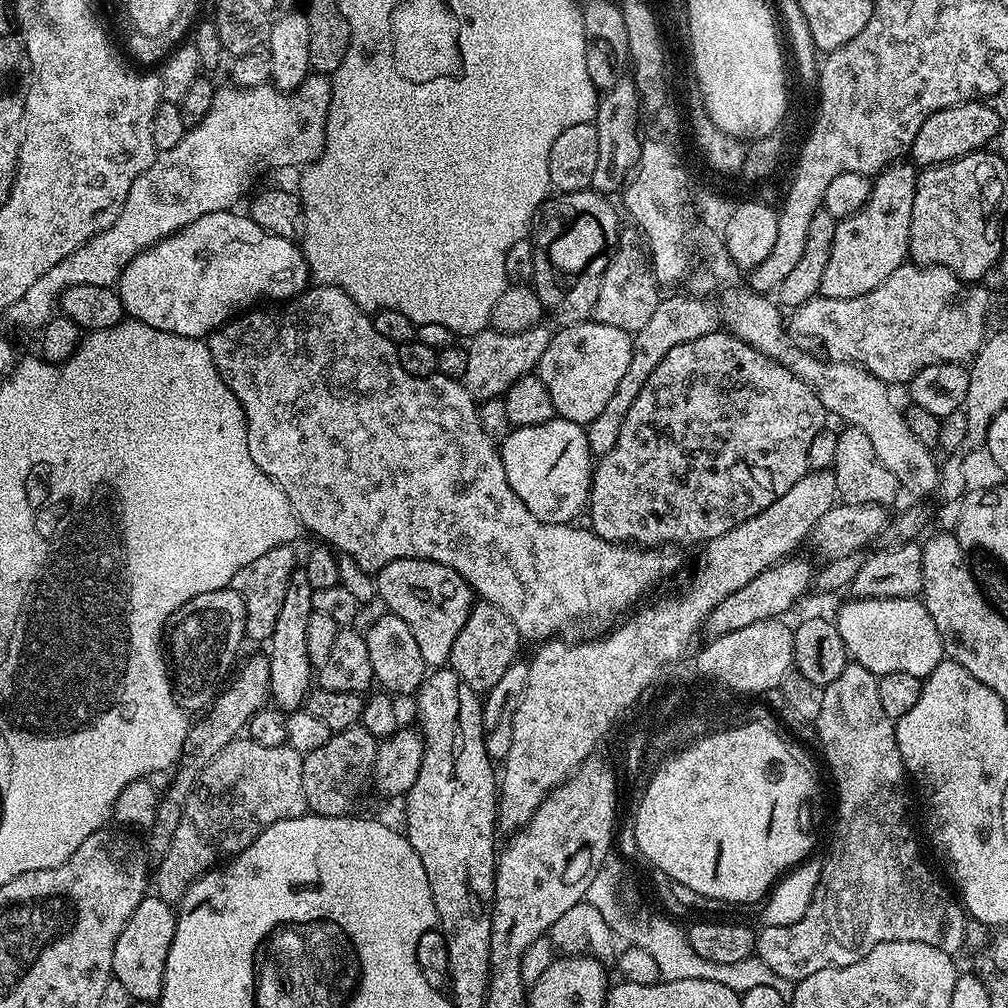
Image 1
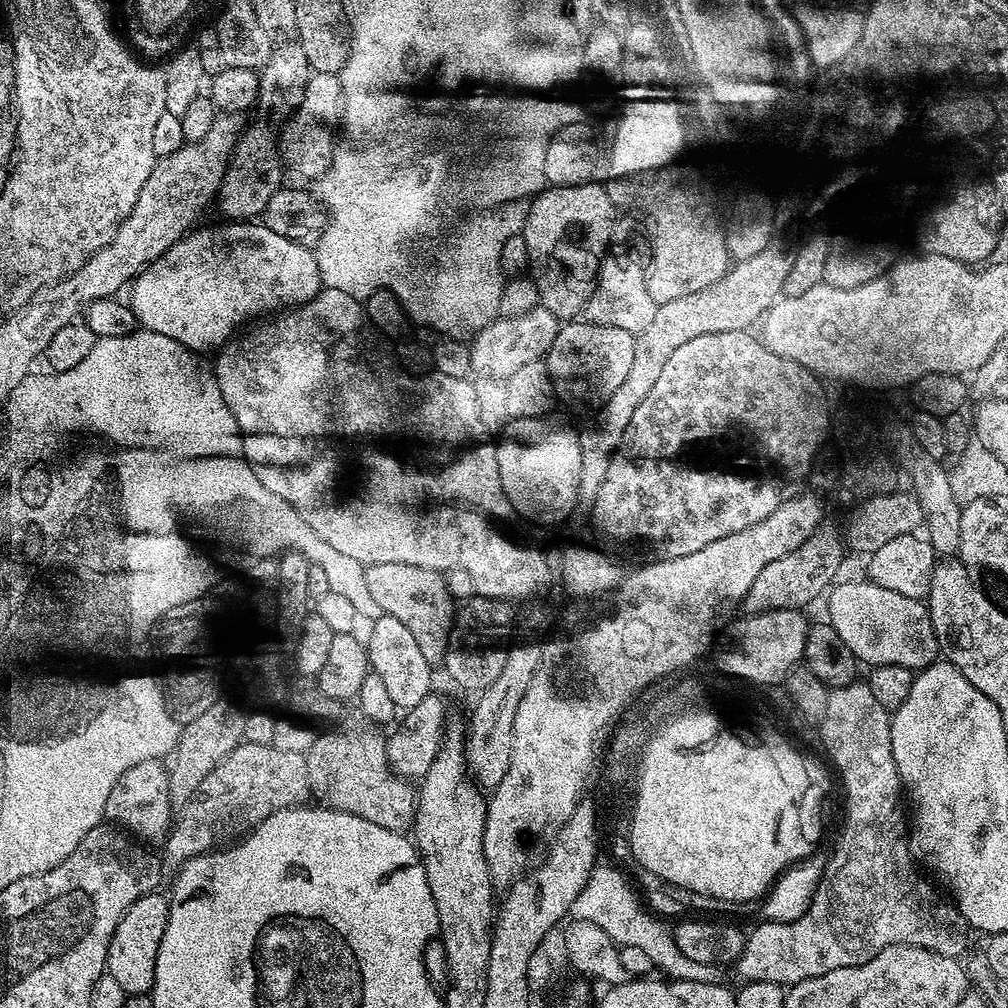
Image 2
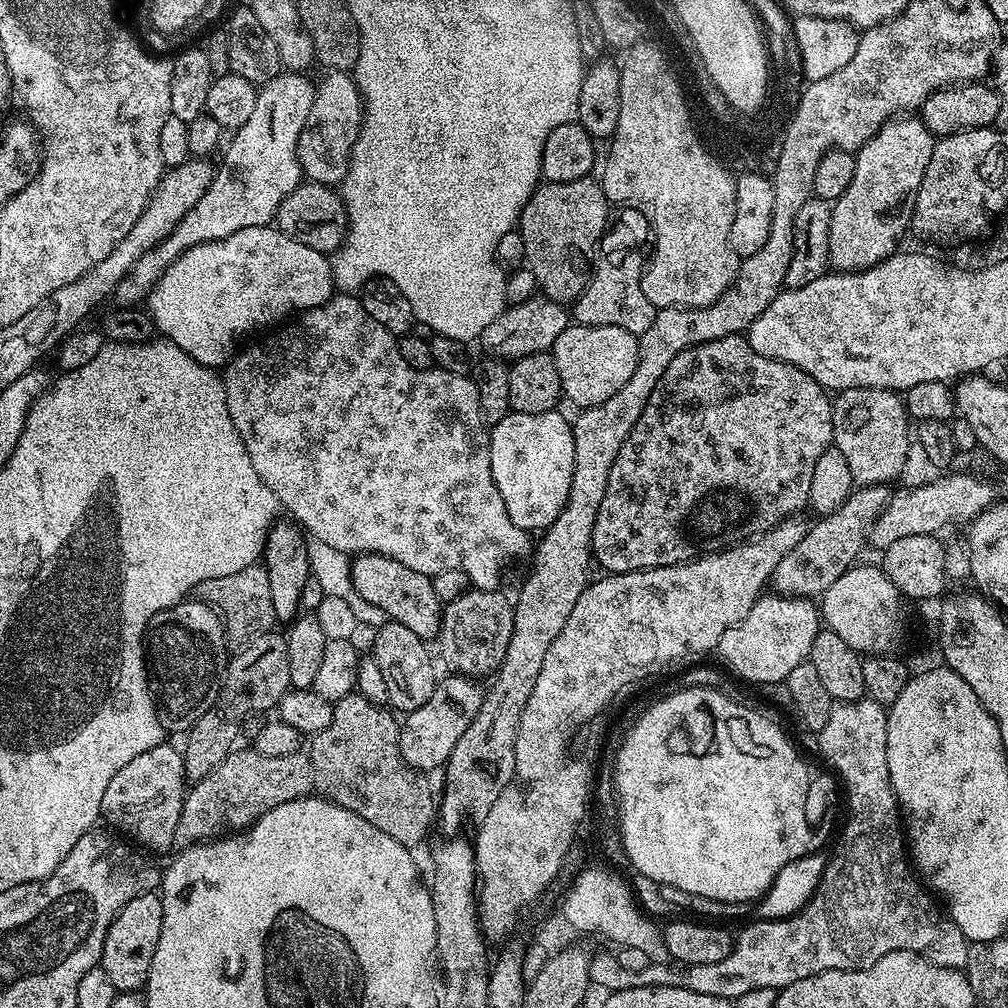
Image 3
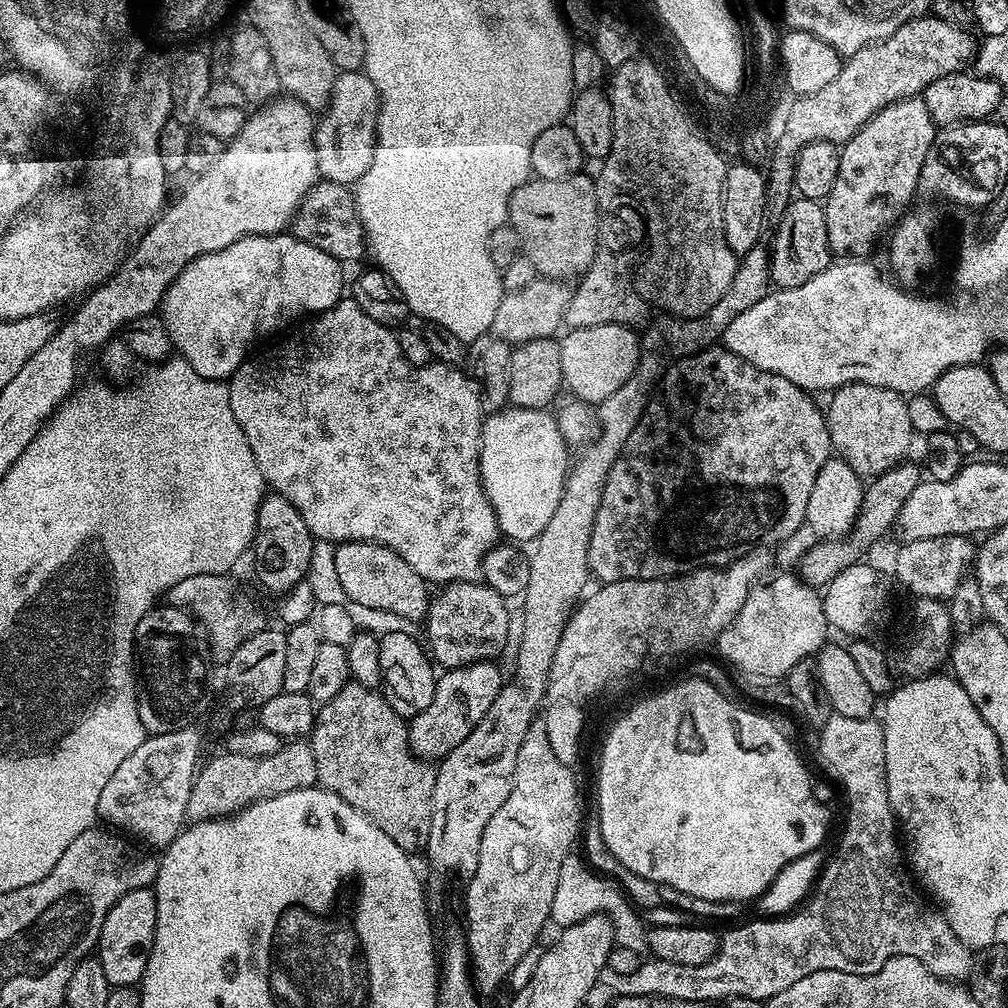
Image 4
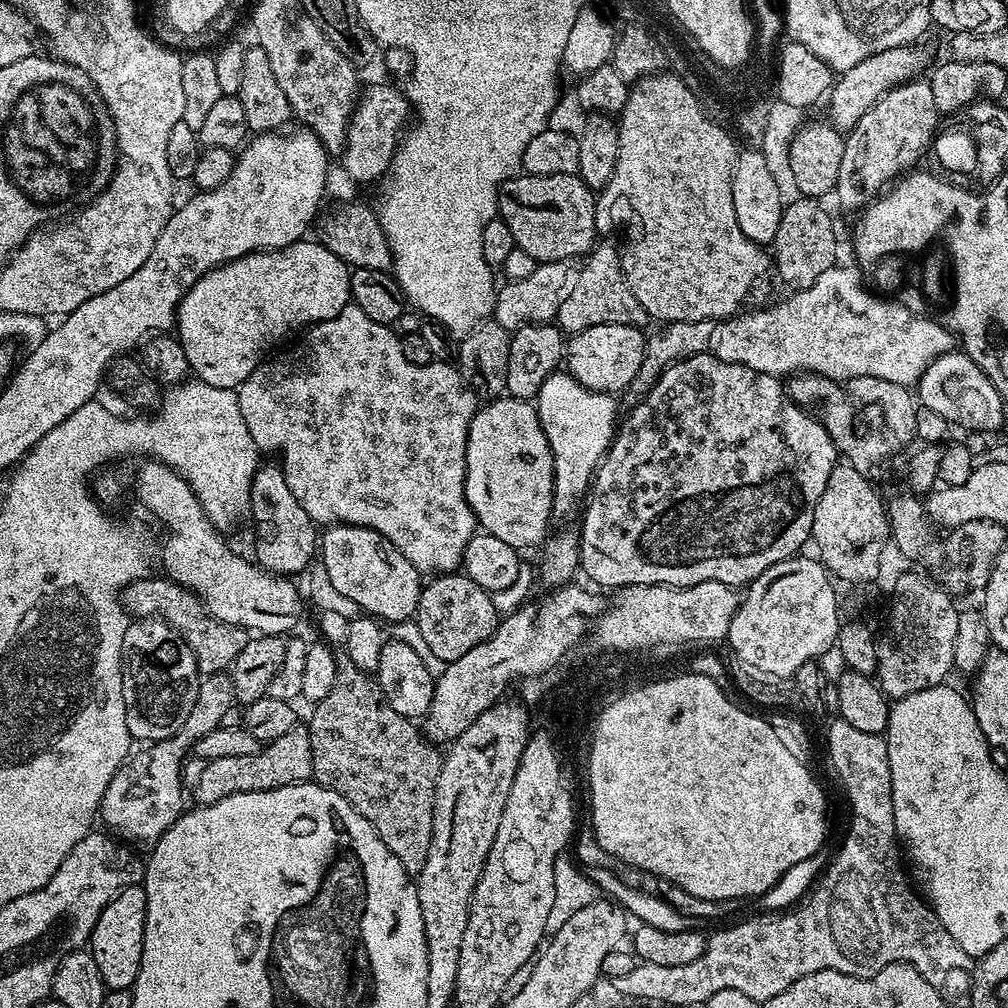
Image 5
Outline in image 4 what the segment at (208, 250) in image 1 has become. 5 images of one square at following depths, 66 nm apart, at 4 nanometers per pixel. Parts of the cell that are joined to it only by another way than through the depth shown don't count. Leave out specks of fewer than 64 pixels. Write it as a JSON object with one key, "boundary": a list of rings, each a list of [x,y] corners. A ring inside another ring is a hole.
{"boundary":[[[295,234],[247,236],[222,250],[202,254],[184,268],[164,295],[162,319],[173,349],[202,378],[227,382],[249,359],[251,348],[259,340],[282,331],[295,320],[315,318],[340,303],[345,295],[340,268],[341,261],[326,254],[326,250],[318,250],[318,246],[310,246],[310,242],[302,242]]]}

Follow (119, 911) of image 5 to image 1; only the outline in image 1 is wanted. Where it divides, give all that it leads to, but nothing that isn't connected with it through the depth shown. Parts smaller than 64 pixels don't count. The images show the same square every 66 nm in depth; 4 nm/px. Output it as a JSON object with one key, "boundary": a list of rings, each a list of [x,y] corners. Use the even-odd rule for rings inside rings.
{"boundary":[[[148,894],[142,902],[138,902],[134,914],[130,914],[130,922],[126,922],[122,934],[118,934],[118,942],[114,942],[112,974],[115,980],[122,982],[122,986],[126,986],[126,990],[130,990],[133,1001],[159,1001],[166,958],[170,954],[170,942],[174,942],[175,929],[176,912],[173,905],[160,896]]]}

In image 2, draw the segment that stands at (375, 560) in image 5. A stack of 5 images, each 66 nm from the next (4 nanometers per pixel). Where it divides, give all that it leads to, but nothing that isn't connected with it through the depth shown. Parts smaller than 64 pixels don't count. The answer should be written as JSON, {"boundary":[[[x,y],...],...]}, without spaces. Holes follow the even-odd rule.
{"boundary":[[[402,562],[373,564],[368,568],[366,583],[370,594],[382,606],[385,616],[398,618],[411,636],[418,642],[426,662],[433,666],[443,665],[449,650],[453,623],[457,618],[458,604],[452,601],[445,573],[435,572],[422,566],[406,566]]]}

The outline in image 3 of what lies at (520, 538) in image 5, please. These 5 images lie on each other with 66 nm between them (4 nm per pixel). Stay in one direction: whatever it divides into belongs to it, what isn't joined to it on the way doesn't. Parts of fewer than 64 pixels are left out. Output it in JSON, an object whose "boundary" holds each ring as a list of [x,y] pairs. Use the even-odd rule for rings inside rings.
{"boundary":[[[557,410],[546,414],[522,414],[509,411],[508,415],[490,428],[488,453],[494,486],[498,486],[498,494],[502,494],[510,522],[529,534],[535,533],[535,528],[548,528],[554,518],[558,518],[562,506],[566,506],[566,498],[570,494],[570,478],[574,474],[574,438],[569,417],[564,417],[562,412]]]}

